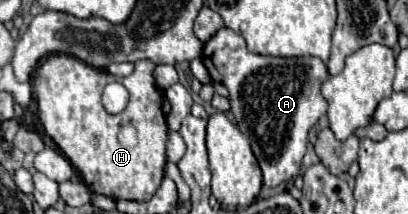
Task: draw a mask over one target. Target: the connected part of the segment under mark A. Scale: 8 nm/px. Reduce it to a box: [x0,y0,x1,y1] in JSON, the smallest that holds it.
[203,27,329,187]

